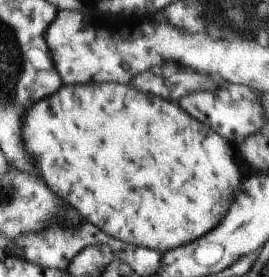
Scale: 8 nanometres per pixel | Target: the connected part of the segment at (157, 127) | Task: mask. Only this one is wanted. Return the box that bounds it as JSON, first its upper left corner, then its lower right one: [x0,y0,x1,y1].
[22,83,244,254]

